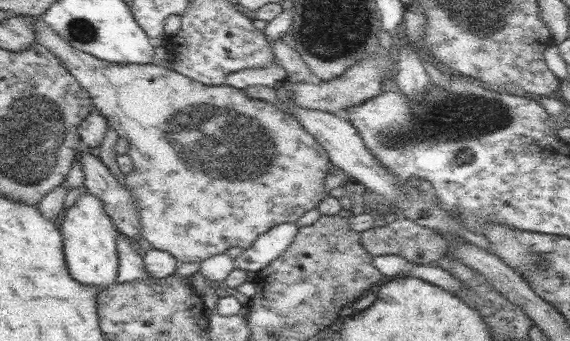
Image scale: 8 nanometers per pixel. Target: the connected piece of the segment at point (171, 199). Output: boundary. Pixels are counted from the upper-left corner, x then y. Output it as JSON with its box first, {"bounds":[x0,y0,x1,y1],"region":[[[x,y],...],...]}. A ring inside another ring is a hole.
{"bounds":[32,16,331,263],"region":[[[32,16],[32,20],[34,21],[32,24],[34,25],[36,43],[47,48],[49,52],[60,59],[60,62],[71,72],[70,74],[81,84],[81,87],[87,90],[95,108],[108,120],[108,125],[113,126],[120,137],[127,139],[130,147],[128,155],[133,162],[133,171],[125,175],[124,183],[127,189],[131,189],[131,195],[135,197],[135,207],[139,209],[140,234],[150,242],[154,249],[169,252],[171,256],[175,256],[179,263],[200,263],[211,255],[225,253],[225,250],[229,250],[233,246],[240,246],[245,250],[253,245],[253,241],[259,235],[266,233],[278,224],[297,222],[304,212],[317,208],[325,198],[325,178],[329,173],[331,162],[326,151],[322,148],[322,144],[309,131],[305,130],[295,115],[283,112],[271,102],[249,98],[241,89],[227,85],[208,86],[162,65],[107,63],[105,60],[100,60],[87,52],[81,52],[74,48],[67,40],[63,40],[62,36],[53,28],[49,27],[43,21],[42,16]]]}

